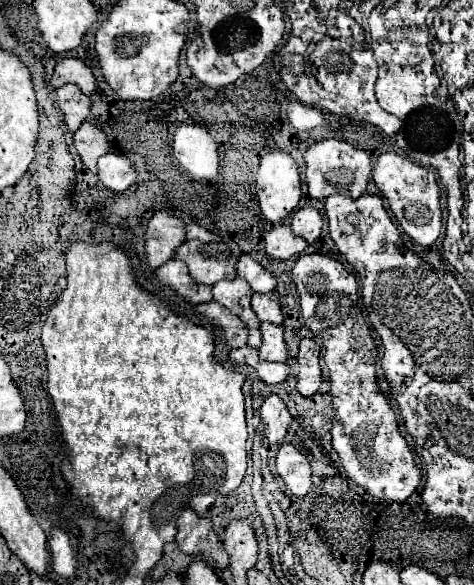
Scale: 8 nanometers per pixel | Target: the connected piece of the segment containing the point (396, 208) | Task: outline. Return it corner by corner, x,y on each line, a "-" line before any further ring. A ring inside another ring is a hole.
382,153
376,161
376,167
372,169
372,179
374,185
378,187
378,193
388,201
398,225
416,243
424,247
432,245
440,235
440,219
442,219
440,187
433,171
430,173
426,167
416,165
396,153

